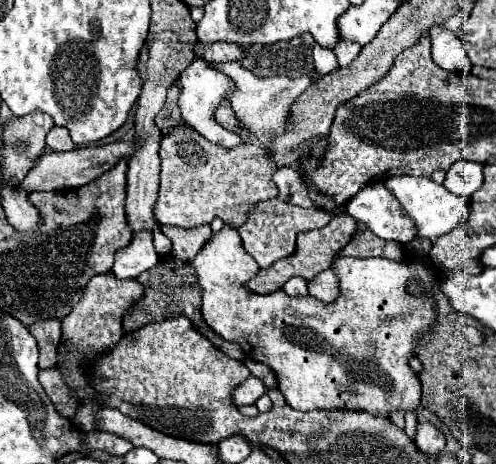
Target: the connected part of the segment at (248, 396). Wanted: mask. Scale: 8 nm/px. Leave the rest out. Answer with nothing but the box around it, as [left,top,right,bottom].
[234,377,266,405]

